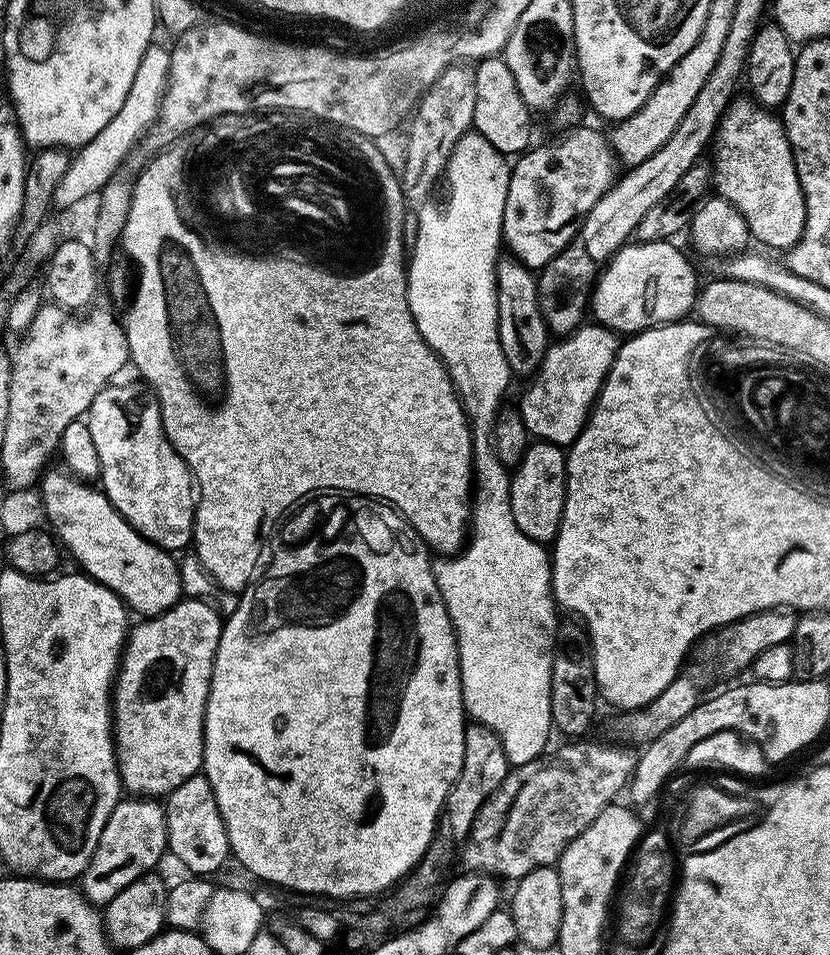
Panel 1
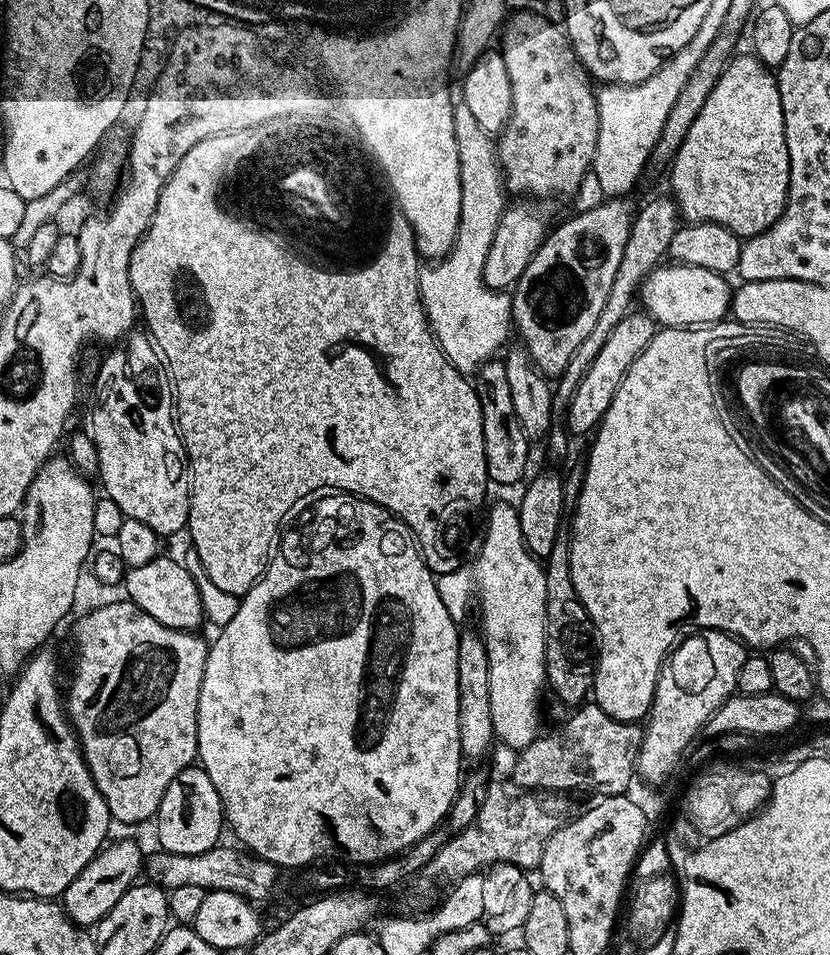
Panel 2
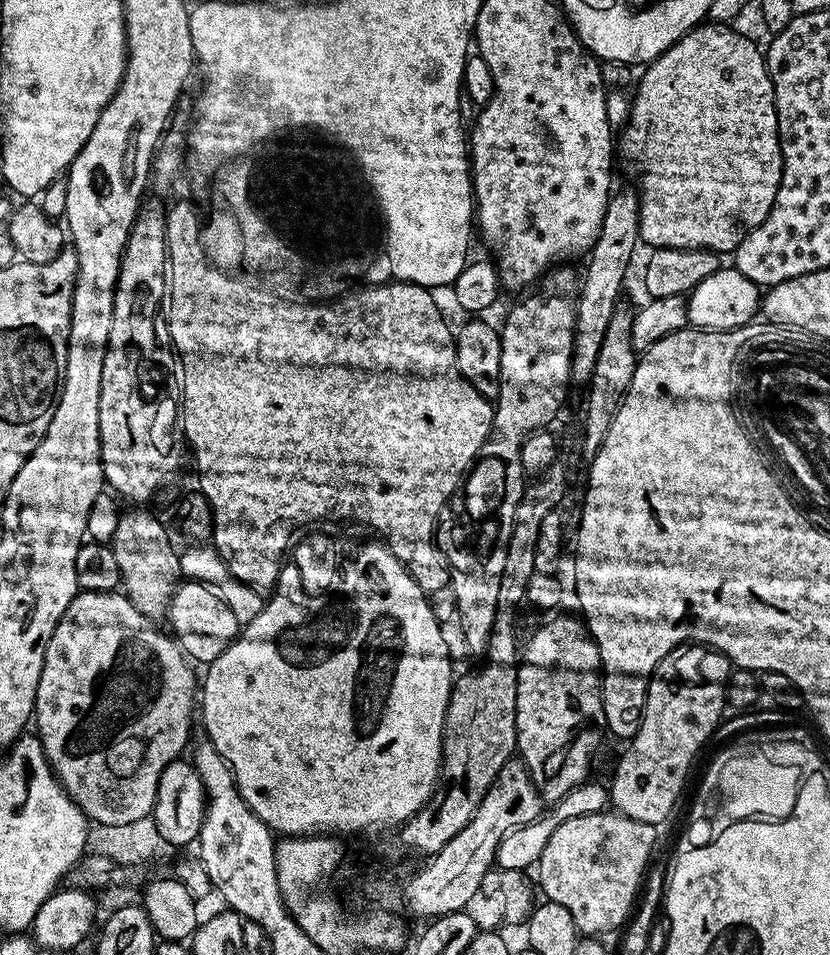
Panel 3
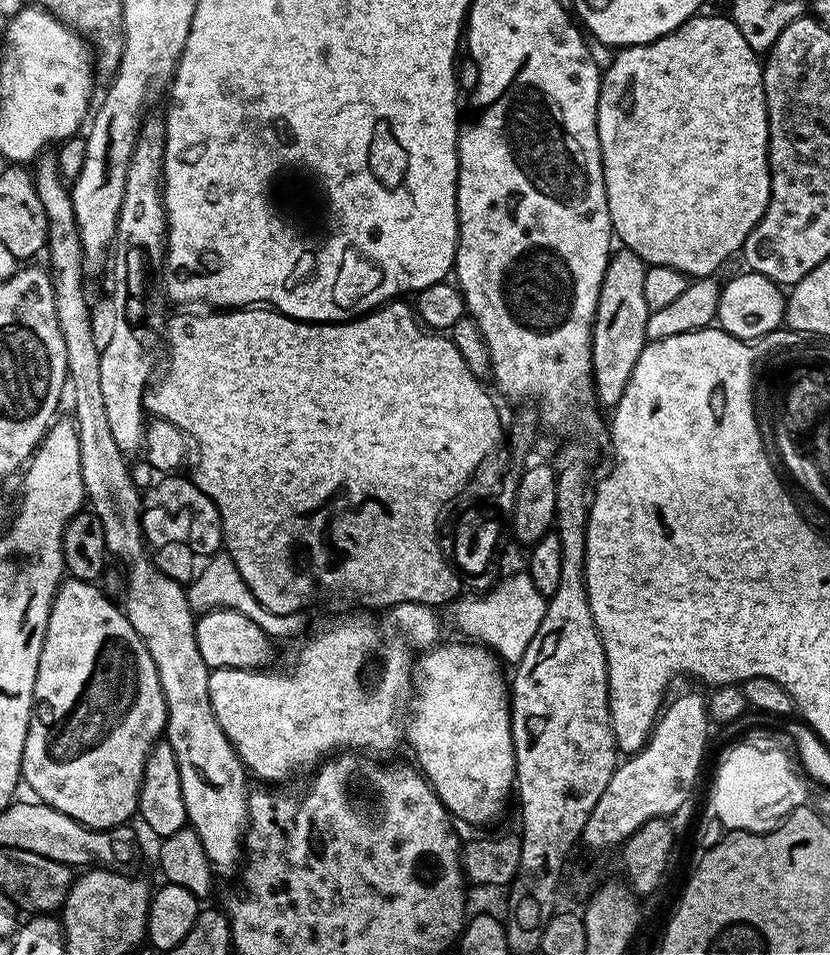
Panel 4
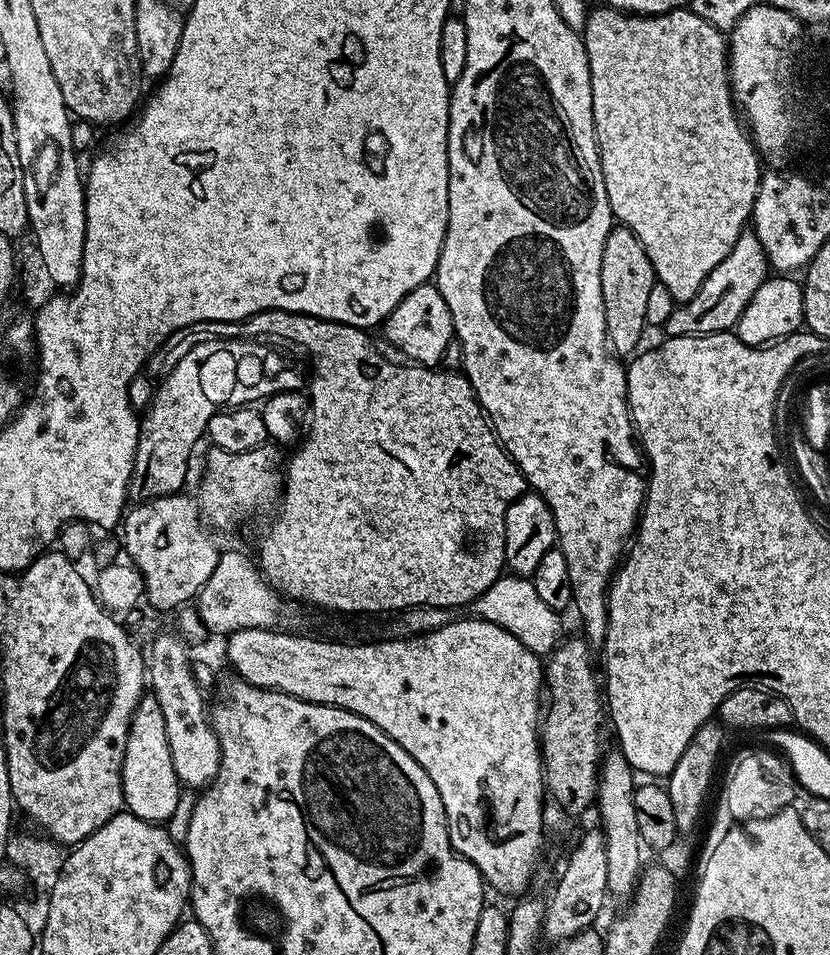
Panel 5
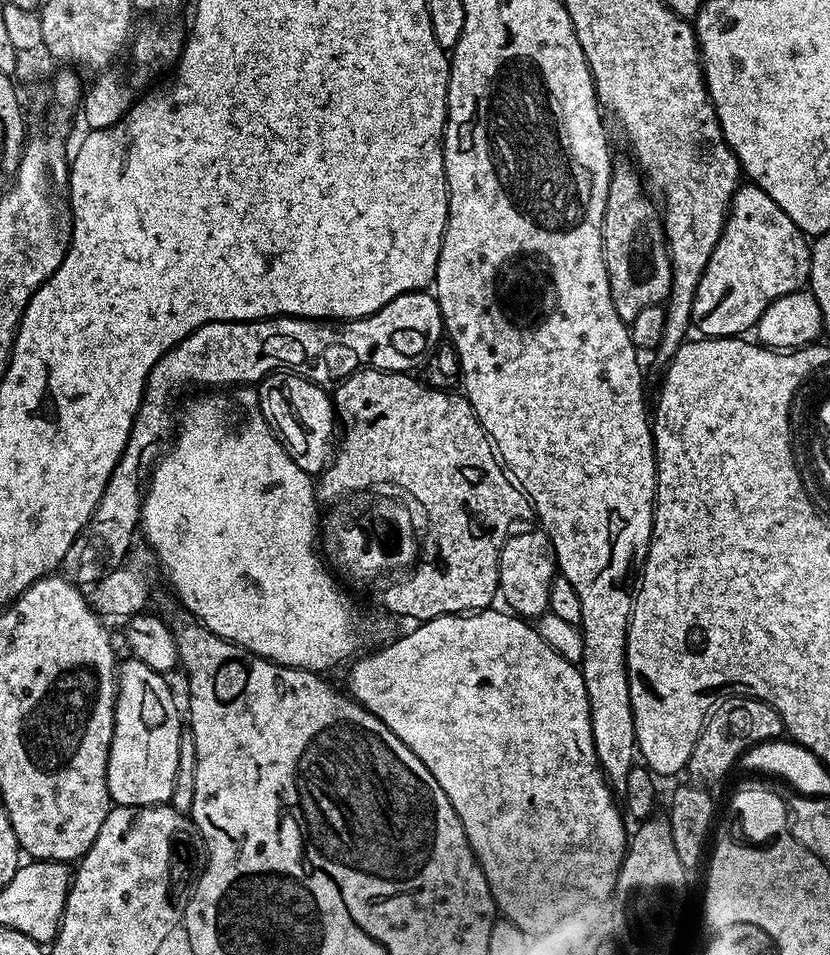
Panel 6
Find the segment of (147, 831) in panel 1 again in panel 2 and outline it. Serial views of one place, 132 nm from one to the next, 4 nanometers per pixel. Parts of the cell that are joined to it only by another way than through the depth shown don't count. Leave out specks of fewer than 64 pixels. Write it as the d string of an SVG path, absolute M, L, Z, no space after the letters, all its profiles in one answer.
M118 840L109 843L101 848L95 858L80 871L78 878L74 878L70 886L66 886L62 897L64 913L75 924L81 926L99 924L102 917L110 914L114 906L118 906L118 898L122 898L122 894L126 894L126 890L130 890L132 885L141 879L145 864L145 853L141 852L135 840Z

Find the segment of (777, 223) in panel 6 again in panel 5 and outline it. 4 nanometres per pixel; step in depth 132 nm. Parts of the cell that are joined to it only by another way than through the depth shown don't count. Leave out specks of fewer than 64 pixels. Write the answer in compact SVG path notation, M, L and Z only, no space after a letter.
M746 230L738 238L734 250L710 270L706 282L685 304L677 306L670 318L662 325L665 337L669 336L708 336L712 332L727 332L735 329L740 320L742 310L754 298L754 292L762 286L764 280L770 275L770 265L766 254L762 250L762 242L758 242L755 232Z

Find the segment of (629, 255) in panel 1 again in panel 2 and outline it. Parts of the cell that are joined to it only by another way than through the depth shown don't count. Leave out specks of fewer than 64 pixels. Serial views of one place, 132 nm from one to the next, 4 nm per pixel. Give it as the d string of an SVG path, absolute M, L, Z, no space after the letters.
M665 263L654 268L644 279L638 293L643 311L647 312L657 325L666 328L699 328L718 324L729 315L732 307L733 285L728 285L721 273L702 270L689 264Z

